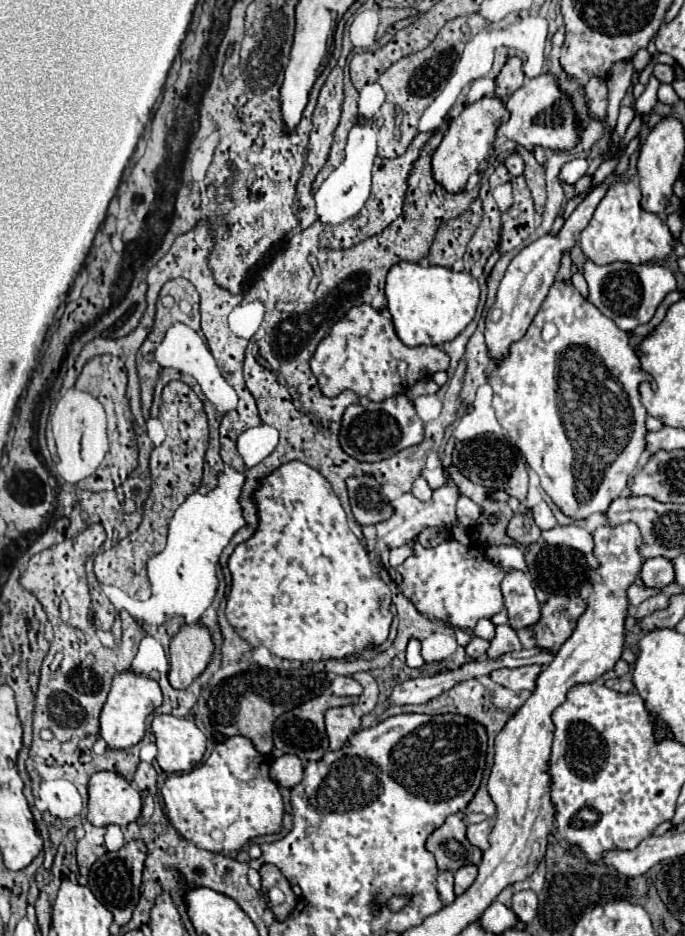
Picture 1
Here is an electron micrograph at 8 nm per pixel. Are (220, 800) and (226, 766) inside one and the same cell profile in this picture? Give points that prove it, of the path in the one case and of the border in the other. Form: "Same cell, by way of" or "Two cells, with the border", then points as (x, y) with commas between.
Same cell, by way of (230, 785)

